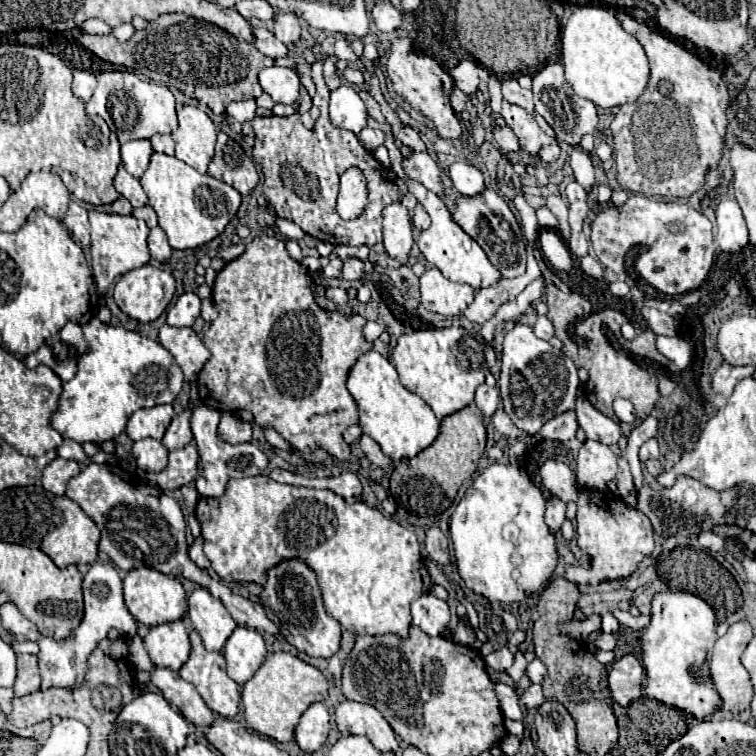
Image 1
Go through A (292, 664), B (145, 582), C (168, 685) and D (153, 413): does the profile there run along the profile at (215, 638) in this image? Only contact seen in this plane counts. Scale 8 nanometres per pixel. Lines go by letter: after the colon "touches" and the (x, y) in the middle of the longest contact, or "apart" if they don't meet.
A: apart
B: touches (187, 607)
C: apart
D: apart

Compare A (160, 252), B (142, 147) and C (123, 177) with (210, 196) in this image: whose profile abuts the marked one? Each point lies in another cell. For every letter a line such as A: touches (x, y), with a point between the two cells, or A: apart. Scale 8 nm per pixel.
A: touches (166, 236)
B: touches (148, 165)
C: touches (143, 190)

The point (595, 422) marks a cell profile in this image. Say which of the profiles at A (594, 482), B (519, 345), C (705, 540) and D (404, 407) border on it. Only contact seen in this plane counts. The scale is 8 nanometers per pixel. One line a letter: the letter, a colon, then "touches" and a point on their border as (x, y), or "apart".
A: touches (600, 442)
B: touches (575, 400)
C: apart
D: apart

